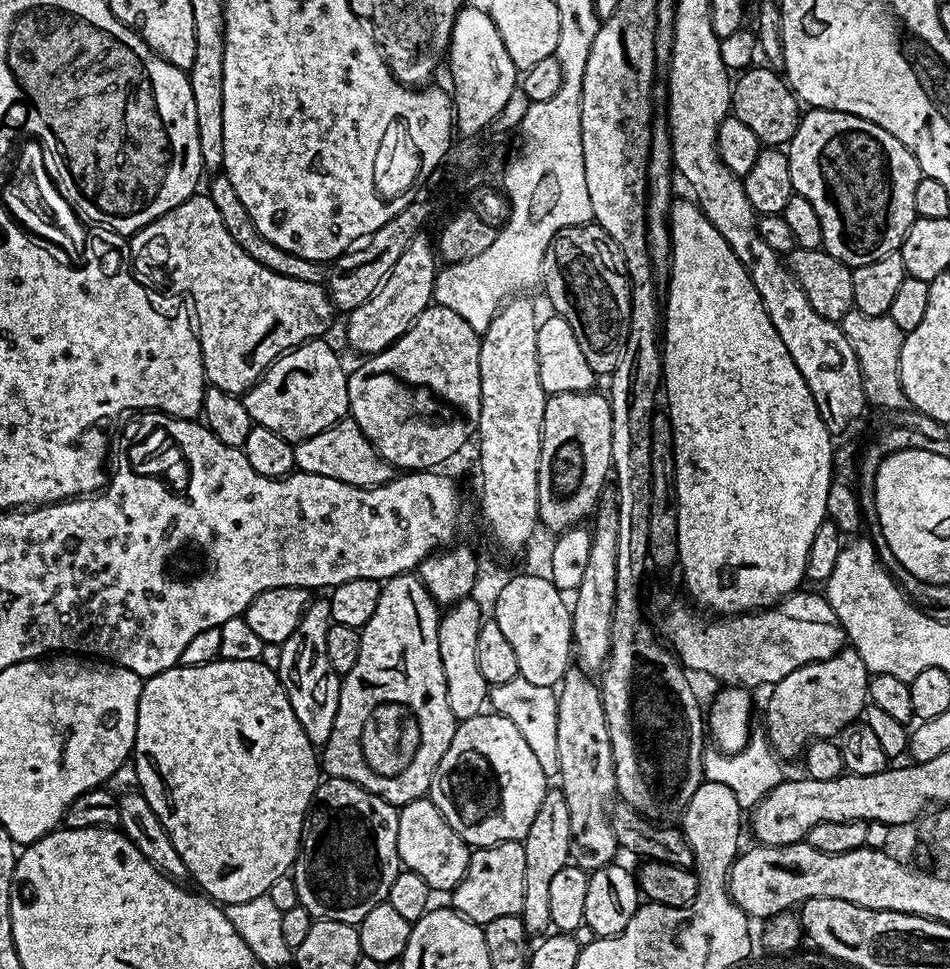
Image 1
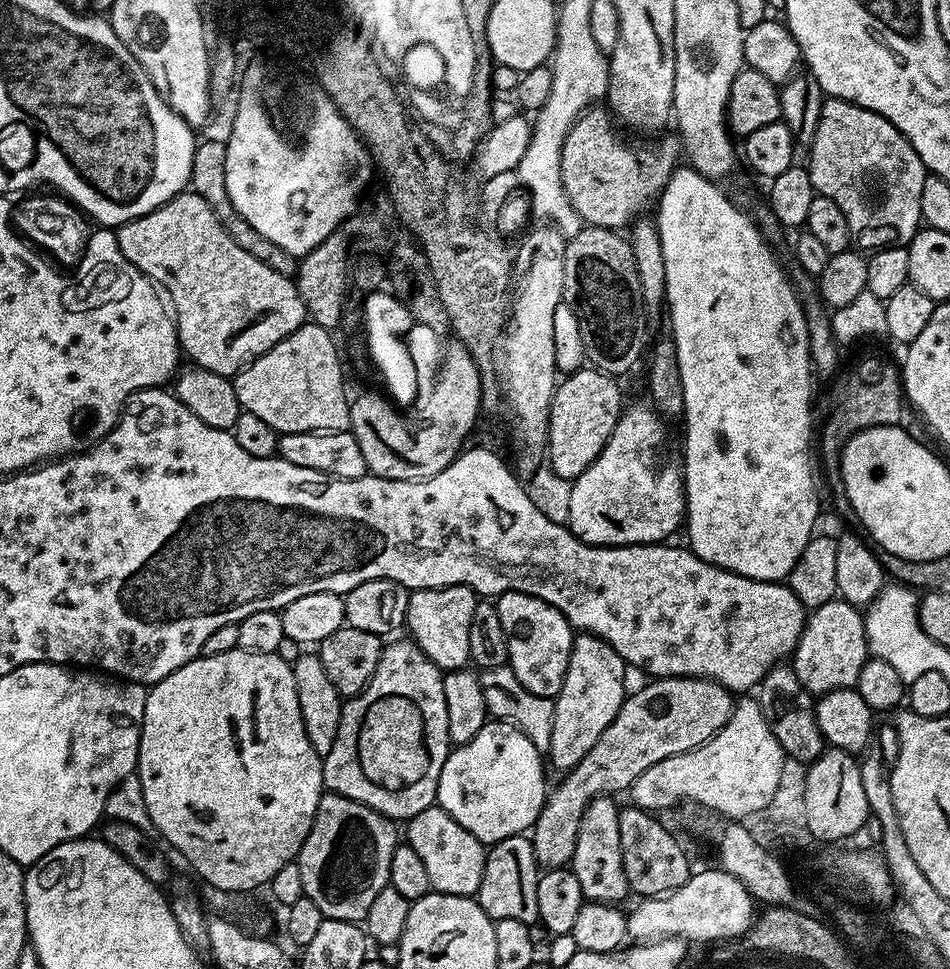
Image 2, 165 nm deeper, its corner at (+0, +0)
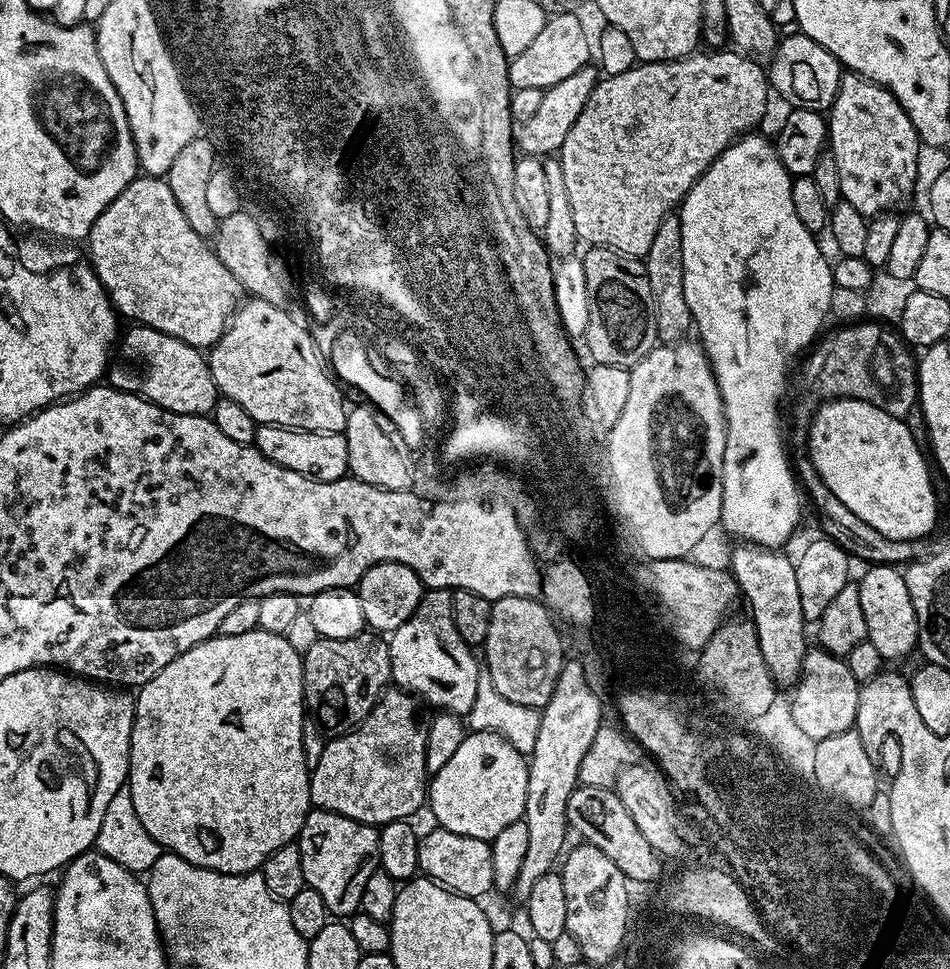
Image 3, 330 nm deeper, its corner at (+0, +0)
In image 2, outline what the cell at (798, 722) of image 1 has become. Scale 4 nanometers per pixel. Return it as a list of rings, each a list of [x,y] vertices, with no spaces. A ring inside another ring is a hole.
[[[833,598],[830,602],[811,609],[802,630],[802,638],[790,657],[790,666],[796,671],[798,682],[807,692],[823,694],[843,688],[855,688],[858,674],[862,674],[862,666],[869,658],[861,609],[845,600]]]

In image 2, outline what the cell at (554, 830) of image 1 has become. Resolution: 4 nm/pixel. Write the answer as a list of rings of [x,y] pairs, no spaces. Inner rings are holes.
[[[665,676],[653,679],[652,684],[640,688],[636,693],[629,695],[623,706],[618,710],[614,722],[602,730],[598,742],[572,768],[563,773],[564,781],[556,789],[547,793],[540,817],[530,829],[532,849],[536,855],[537,865],[545,869],[563,868],[571,861],[574,854],[574,842],[578,842],[578,826],[582,822],[582,814],[586,806],[598,796],[627,793],[632,784],[644,771],[649,770],[655,763],[670,758],[671,755],[680,755],[702,746],[712,736],[718,734],[727,724],[734,707],[733,693],[729,692],[716,680],[701,680],[695,676]]]

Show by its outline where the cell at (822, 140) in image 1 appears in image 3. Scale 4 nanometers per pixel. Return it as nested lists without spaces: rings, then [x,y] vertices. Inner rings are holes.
[[[845,71],[826,116],[830,149],[838,166],[841,197],[866,218],[891,213],[912,192],[922,141],[902,106],[888,88]]]

